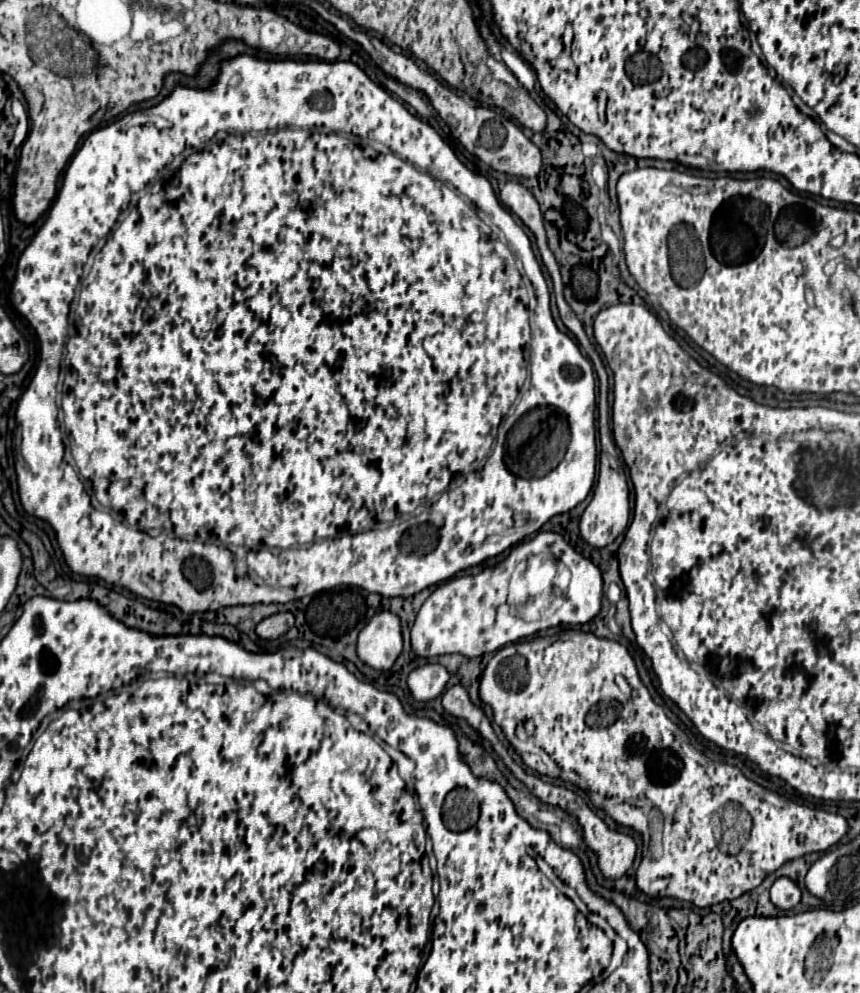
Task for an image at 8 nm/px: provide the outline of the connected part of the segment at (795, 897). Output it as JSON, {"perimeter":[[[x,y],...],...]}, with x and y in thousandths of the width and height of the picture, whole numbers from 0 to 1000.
{"perimeter":[[[903,884],[897,894],[897,908],[906,916],[922,916],[931,906],[931,896],[917,884]]]}

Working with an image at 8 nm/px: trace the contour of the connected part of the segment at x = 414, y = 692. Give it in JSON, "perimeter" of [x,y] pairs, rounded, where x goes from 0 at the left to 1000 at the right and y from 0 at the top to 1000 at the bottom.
{"perimeter":[[[513,669],[487,671],[473,683],[476,697],[485,707],[506,705],[510,699],[517,697],[520,687],[522,687],[522,677]]]}

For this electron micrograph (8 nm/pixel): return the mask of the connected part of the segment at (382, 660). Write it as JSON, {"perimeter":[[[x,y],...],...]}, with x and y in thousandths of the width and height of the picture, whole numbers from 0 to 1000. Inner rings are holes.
{"perimeter":[[[445,616],[436,620],[417,636],[415,659],[427,671],[436,675],[452,675],[459,669],[466,655],[466,628],[457,616]]]}

